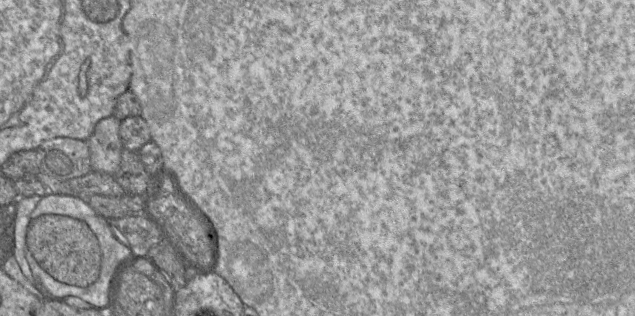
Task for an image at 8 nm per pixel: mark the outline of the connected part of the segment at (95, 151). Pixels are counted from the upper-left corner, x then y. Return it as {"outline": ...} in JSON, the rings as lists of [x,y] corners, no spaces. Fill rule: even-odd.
{"outline":[[[114,115],[100,120],[87,140],[92,171],[114,175],[121,163],[121,121]]]}

